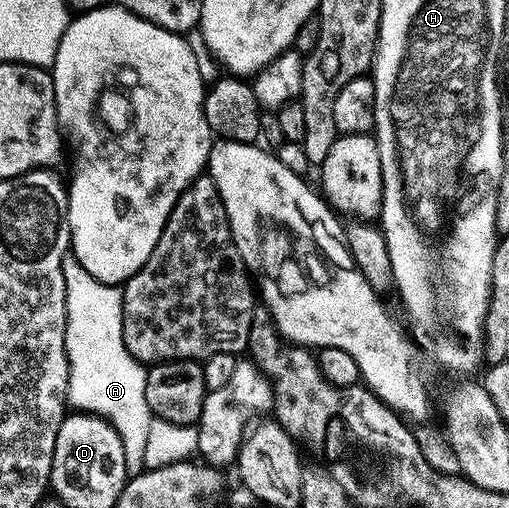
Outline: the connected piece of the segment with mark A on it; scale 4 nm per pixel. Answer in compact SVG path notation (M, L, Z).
M69 253L64 256L64 284L66 285L66 337L64 338L64 348L68 354L68 401L67 406L75 409L80 413L89 415L99 415L101 419L105 419L113 429L118 433L118 437L124 446L126 453L126 473L128 476L140 475L146 470L144 462L146 461L146 440L150 430L150 421L153 419L150 405L146 405L146 377L148 372L145 364L139 363L135 357L129 353L124 344L124 334L122 333L122 325L124 324L124 293L119 286L103 283L94 277L90 277L90 273L86 273L86 269L82 269L80 262L76 260L76 256Z

